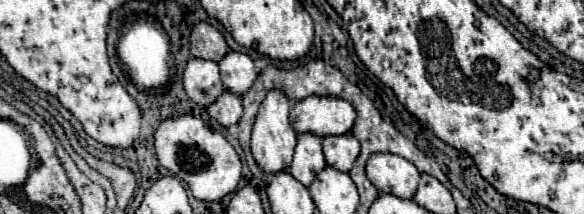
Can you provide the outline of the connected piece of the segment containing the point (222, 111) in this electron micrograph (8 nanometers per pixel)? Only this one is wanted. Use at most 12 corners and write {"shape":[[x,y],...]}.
{"shape":[[223,89],[207,113],[223,127],[243,115],[241,97]]}

